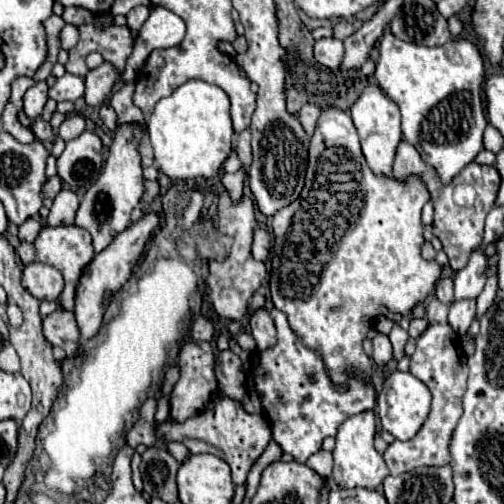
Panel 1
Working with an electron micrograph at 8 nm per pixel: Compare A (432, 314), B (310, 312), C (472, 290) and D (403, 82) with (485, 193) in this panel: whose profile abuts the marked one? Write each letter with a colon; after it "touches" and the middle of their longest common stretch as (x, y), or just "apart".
A: apart
B: touches (416, 177)
C: touches (467, 262)
D: touches (433, 166)

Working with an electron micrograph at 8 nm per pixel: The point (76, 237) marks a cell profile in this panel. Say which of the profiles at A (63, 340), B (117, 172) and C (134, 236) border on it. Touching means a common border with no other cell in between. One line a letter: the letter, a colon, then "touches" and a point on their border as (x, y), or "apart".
A: touches (64, 308)
B: touches (89, 234)
C: touches (78, 280)

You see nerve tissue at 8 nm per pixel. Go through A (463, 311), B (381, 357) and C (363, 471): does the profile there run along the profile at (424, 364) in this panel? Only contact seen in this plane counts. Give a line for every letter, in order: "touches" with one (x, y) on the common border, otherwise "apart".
A: touches (453, 329)
B: apart
C: touches (386, 464)

